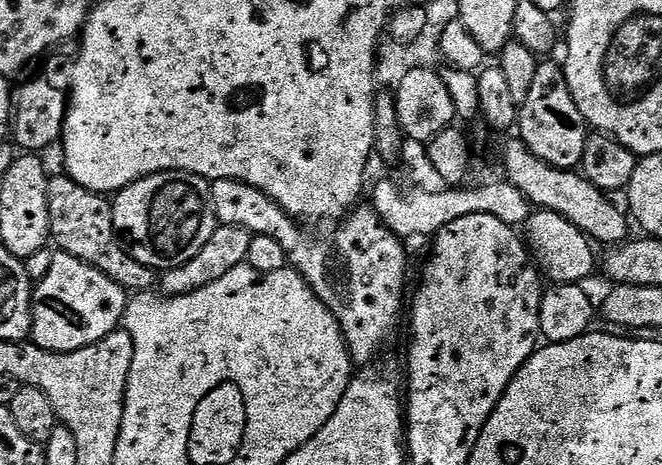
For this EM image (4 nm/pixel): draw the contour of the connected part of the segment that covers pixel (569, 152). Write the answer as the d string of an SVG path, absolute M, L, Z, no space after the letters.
M548 58L536 65L530 94L526 94L526 102L518 108L518 136L534 155L542 158L542 162L555 168L576 170L586 150L590 128L570 94L563 67L552 60Z

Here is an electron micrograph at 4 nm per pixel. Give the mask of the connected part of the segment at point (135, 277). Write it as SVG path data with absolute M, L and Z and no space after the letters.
M66 174L53 175L48 181L48 205L50 206L50 240L62 252L69 252L74 258L102 270L118 286L122 286L129 294L144 294L155 289L158 284L157 269L139 264L125 249L121 239L116 235L116 227L112 221L112 200L107 195L86 190L86 186L78 186Z

